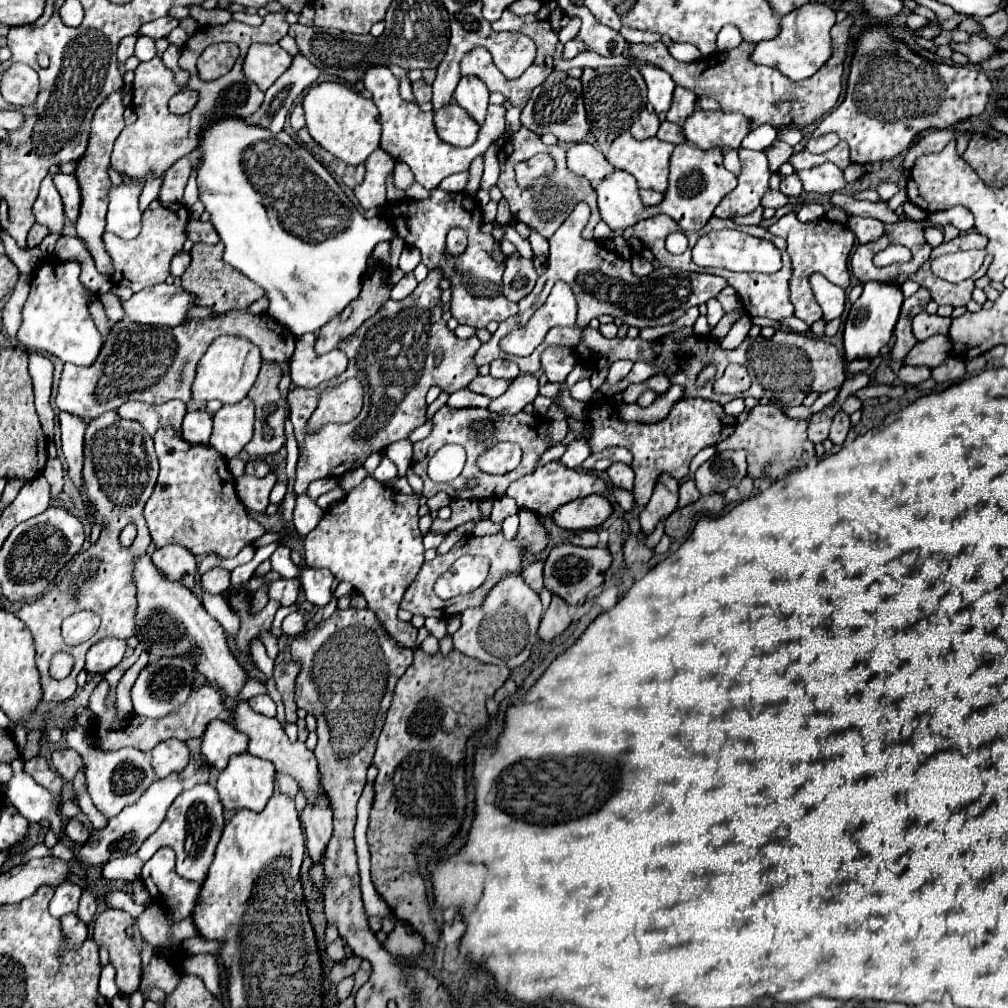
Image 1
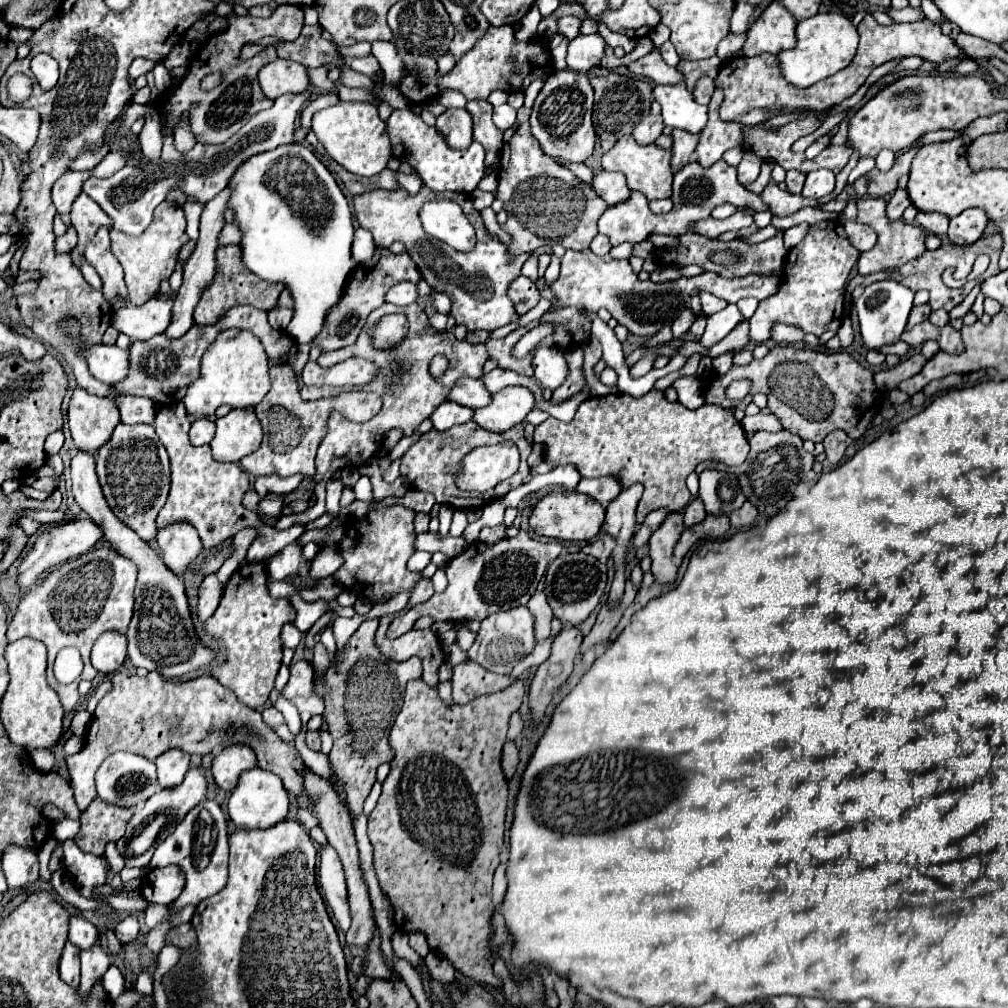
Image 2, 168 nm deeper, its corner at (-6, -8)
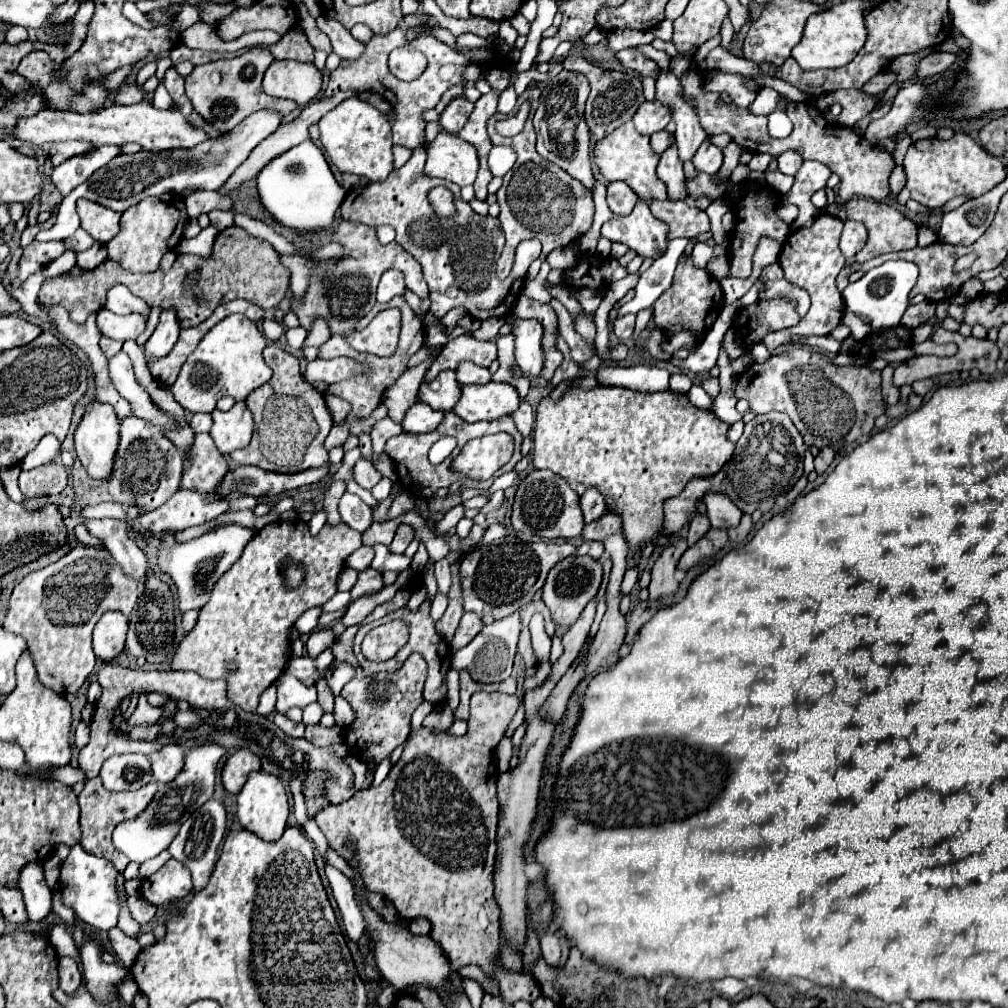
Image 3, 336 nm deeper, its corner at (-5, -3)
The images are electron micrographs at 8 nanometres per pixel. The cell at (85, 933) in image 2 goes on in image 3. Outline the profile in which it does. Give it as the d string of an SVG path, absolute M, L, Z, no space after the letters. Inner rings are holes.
M88 939L80 947L82 973L90 993L98 1001L114 1001L114 983L118 983L128 971L120 965L108 965L102 961L102 945L96 939Z

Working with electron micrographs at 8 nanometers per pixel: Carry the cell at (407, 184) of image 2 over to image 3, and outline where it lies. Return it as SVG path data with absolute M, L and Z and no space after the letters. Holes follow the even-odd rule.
M354 97L344 99L332 111L328 111L320 121L320 141L324 151L330 155L330 161L342 173L354 173L368 177L370 181L384 181L394 165L392 165L392 129L388 119L372 107L368 101Z

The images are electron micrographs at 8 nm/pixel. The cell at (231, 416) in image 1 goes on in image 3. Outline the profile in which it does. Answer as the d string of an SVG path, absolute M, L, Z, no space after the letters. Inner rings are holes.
M238 401L230 411L212 411L214 425L210 429L210 437L214 439L218 451L222 455L230 455L236 449L242 449L250 443L254 433L252 413L246 403Z

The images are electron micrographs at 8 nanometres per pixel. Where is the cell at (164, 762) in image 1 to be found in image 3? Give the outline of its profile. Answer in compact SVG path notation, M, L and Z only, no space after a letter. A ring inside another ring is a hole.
M164 745L160 751L150 755L150 761L154 779L160 783L170 783L184 767L184 749L180 745Z

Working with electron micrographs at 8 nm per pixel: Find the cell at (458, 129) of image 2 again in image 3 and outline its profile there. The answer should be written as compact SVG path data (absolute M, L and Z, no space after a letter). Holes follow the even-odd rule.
M464 97L450 101L450 105L440 115L442 129L448 133L458 133L462 129L462 125L468 121L472 109L474 109L474 105L470 101L466 101Z

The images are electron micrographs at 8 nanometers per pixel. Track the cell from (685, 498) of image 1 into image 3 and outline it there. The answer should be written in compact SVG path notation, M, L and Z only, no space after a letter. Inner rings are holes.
M696 513L694 519L692 519L690 525L688 525L688 545L694 545L708 529L710 529L708 517L702 515L702 513Z

